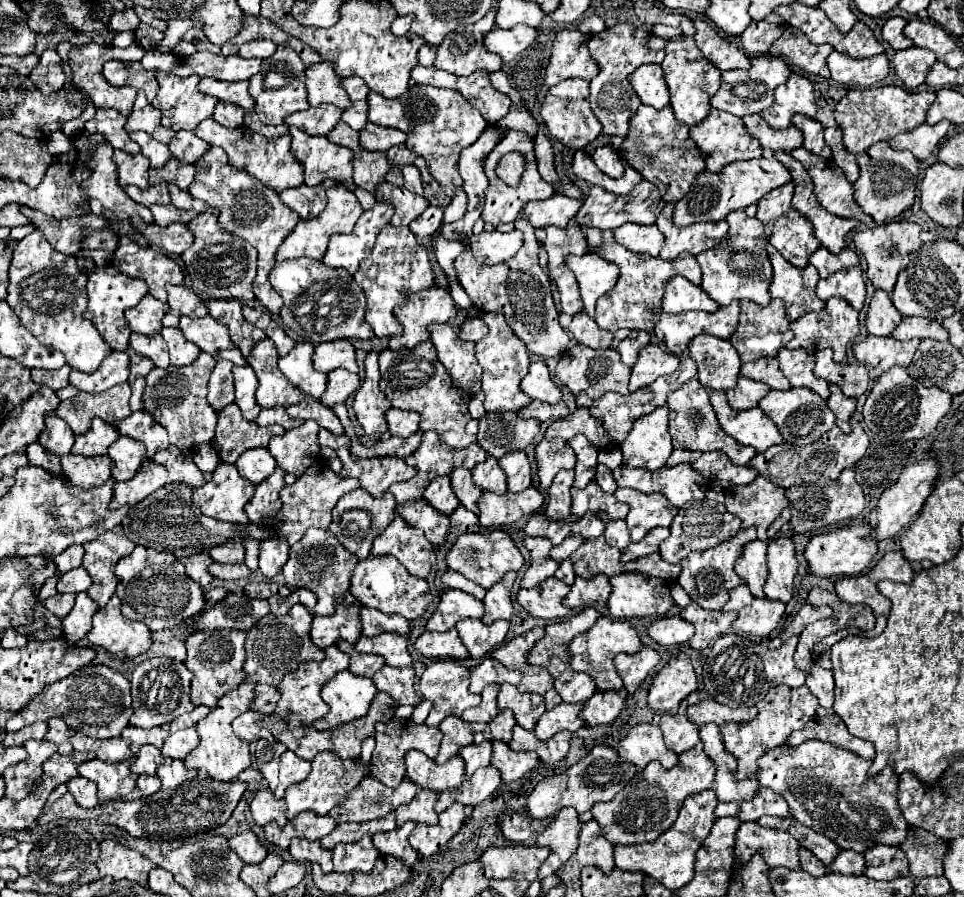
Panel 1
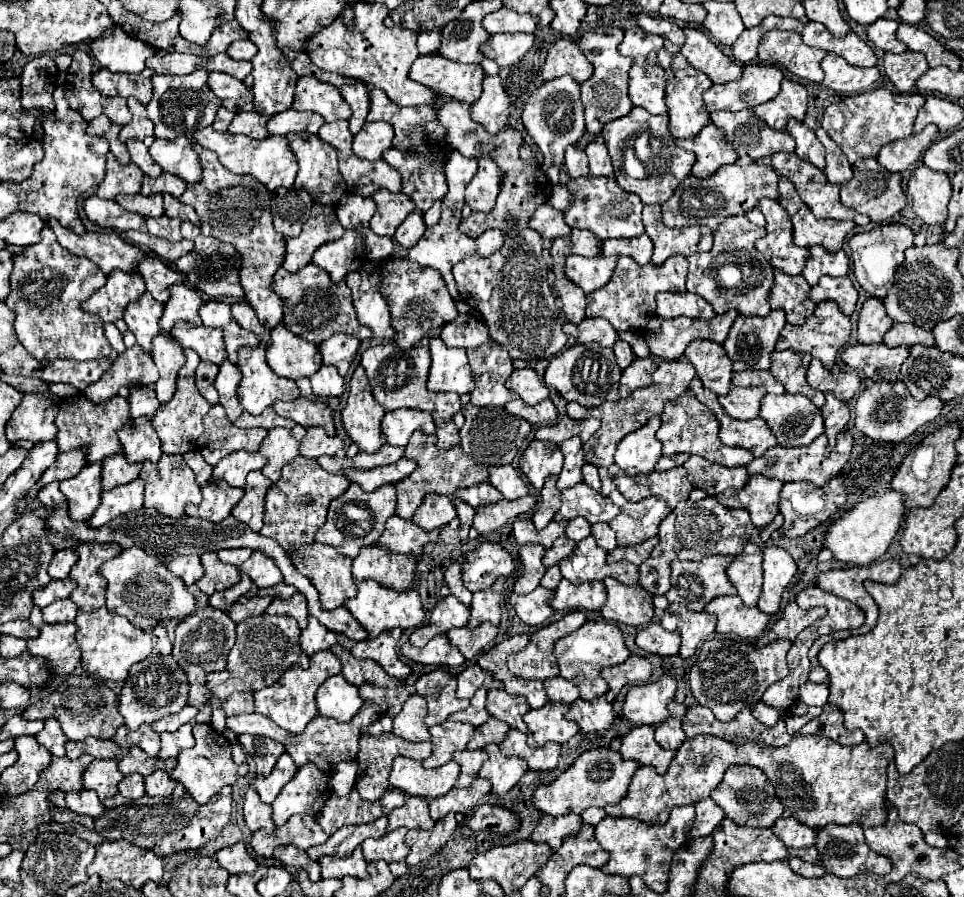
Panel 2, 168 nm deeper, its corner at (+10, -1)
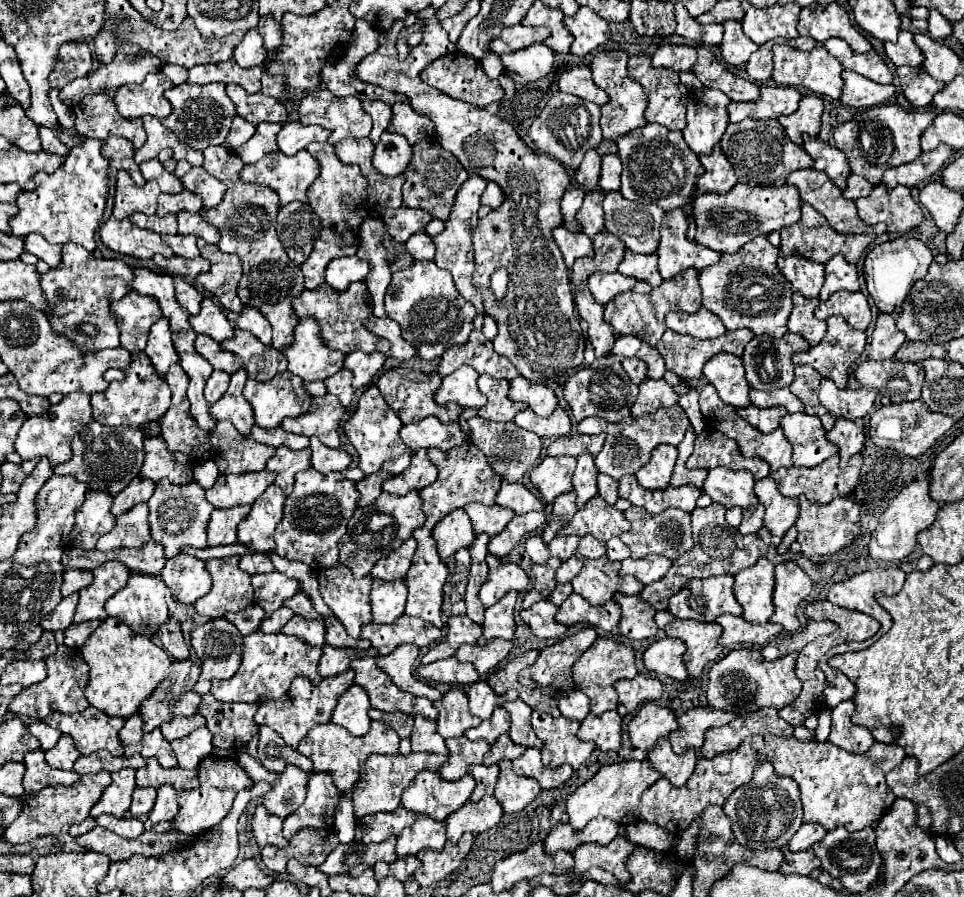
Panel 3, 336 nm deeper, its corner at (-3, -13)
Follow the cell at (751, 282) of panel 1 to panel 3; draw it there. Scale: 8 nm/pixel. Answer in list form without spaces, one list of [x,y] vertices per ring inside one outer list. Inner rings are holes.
[[[757,236],[735,254],[723,254],[721,262],[699,272],[703,292],[703,308],[717,314],[725,328],[749,328],[755,334],[769,334],[781,338],[787,332],[787,318],[791,314],[791,284],[777,268],[779,248],[767,236]]]

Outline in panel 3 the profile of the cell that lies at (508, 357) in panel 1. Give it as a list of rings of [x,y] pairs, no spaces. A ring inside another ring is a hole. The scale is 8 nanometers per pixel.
[[[481,374],[479,390],[487,396],[487,404],[483,408],[479,408],[479,416],[485,420],[509,422],[515,418],[517,412],[527,408],[525,404],[517,404],[517,402],[509,400],[509,396],[507,396],[509,382],[507,380],[497,380],[497,378]]]

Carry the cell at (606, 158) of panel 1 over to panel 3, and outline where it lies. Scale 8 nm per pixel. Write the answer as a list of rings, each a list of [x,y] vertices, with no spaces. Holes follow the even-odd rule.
[[[607,154],[603,156],[599,188],[603,192],[611,192],[611,190],[619,190],[619,186],[621,186],[621,160],[617,154]]]

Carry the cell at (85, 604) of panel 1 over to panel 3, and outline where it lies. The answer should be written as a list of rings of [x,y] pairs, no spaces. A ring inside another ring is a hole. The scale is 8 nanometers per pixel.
[[[59,644],[57,652],[47,656],[45,664],[47,664],[47,678],[43,682],[33,684],[31,688],[25,688],[19,696],[15,696],[9,710],[17,716],[37,716],[37,718],[45,718],[53,712],[73,714],[73,712],[85,710],[89,706],[89,702],[85,698],[85,684],[87,684],[87,676],[89,676],[89,666],[87,666],[81,650],[67,648],[65,644]]]

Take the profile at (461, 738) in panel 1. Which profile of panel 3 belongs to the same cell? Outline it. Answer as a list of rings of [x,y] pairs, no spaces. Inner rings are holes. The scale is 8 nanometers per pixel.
[[[465,736],[445,740],[449,748],[449,760],[439,770],[443,780],[459,780],[467,774],[467,766],[481,764],[483,756],[489,752],[489,744],[485,740],[467,740]]]

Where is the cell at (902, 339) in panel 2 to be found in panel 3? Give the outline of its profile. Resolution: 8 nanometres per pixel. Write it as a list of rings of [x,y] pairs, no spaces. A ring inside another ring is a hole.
[[[905,340],[895,354],[895,358],[901,362],[917,362],[917,364],[921,364],[927,358],[945,358],[945,356],[947,356],[945,346],[929,342],[913,342],[913,340]]]

